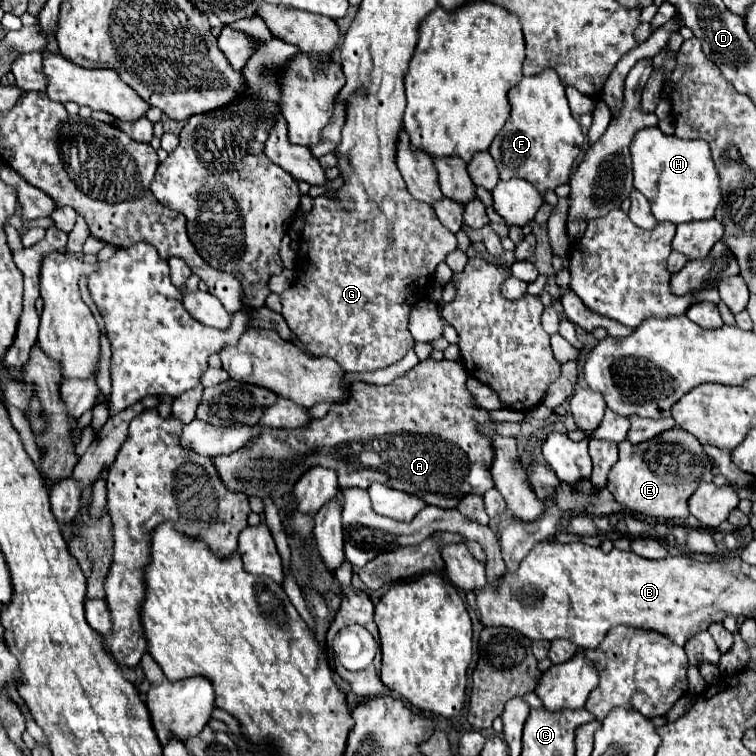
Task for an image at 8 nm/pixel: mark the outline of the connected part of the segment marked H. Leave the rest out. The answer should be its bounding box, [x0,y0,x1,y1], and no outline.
[631,127,721,225]

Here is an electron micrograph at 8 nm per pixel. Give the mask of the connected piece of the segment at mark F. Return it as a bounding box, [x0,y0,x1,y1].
[489,69,583,193]

